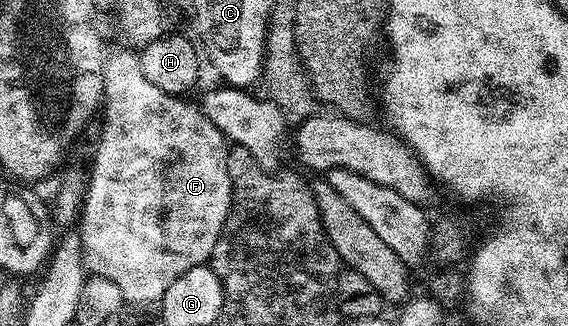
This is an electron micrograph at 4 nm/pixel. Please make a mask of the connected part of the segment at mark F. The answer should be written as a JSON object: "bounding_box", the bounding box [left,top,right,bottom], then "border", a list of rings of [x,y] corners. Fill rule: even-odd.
{"bounding_box":[79,48,232,306],"border":[[[124,48],[117,49],[114,53],[112,50],[105,58],[105,70],[103,71],[105,127],[102,129],[101,139],[97,143],[97,154],[93,157],[93,170],[87,173],[87,188],[81,207],[79,232],[86,270],[92,276],[111,279],[111,283],[119,283],[119,291],[123,291],[123,299],[133,306],[145,305],[148,301],[160,302],[167,287],[171,287],[171,283],[175,283],[175,279],[179,279],[179,275],[191,271],[191,267],[206,264],[212,258],[213,248],[223,231],[225,220],[229,214],[232,191],[230,176],[227,173],[227,155],[230,146],[227,144],[225,136],[219,131],[219,127],[215,127],[215,123],[211,123],[211,119],[207,119],[200,104],[193,102],[192,105],[184,96],[159,91],[159,87],[155,87],[155,83],[150,83],[147,75],[143,75],[140,56],[132,48]]]}

